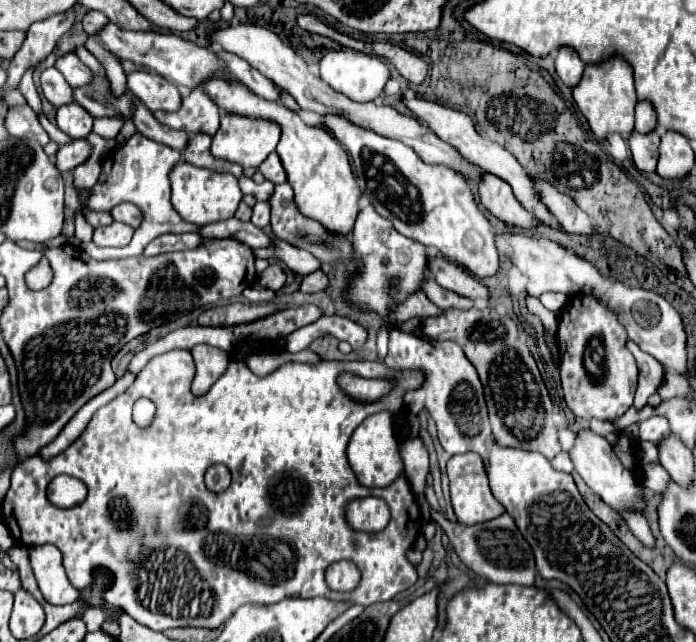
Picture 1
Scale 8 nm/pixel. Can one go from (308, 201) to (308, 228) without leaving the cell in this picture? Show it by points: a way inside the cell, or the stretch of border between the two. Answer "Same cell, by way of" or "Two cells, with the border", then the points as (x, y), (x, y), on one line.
Two cells, with the border (287, 182), (293, 188), (293, 201), (299, 213), (318, 221), (333, 235), (347, 236), (352, 234)

